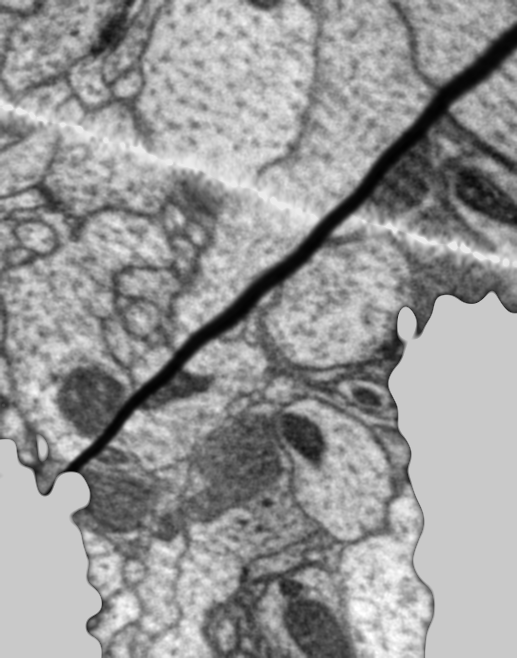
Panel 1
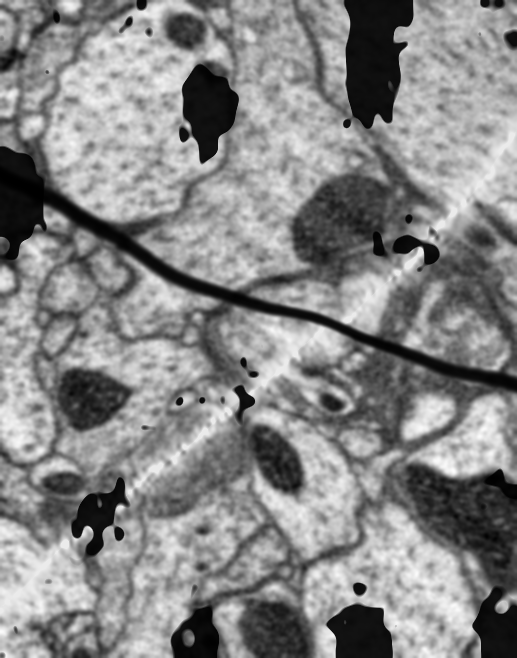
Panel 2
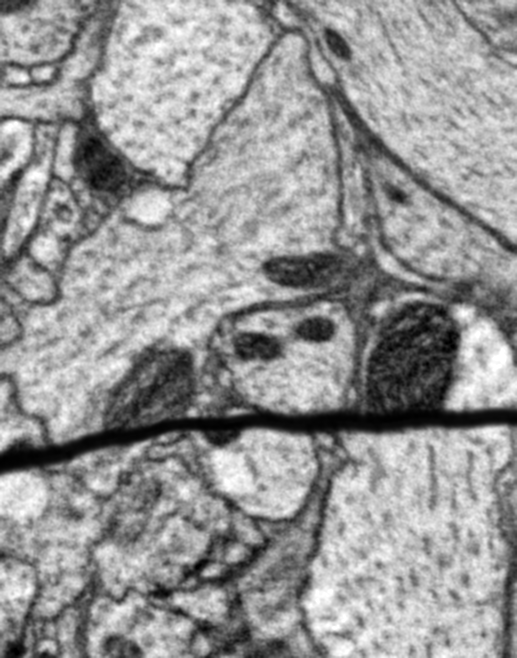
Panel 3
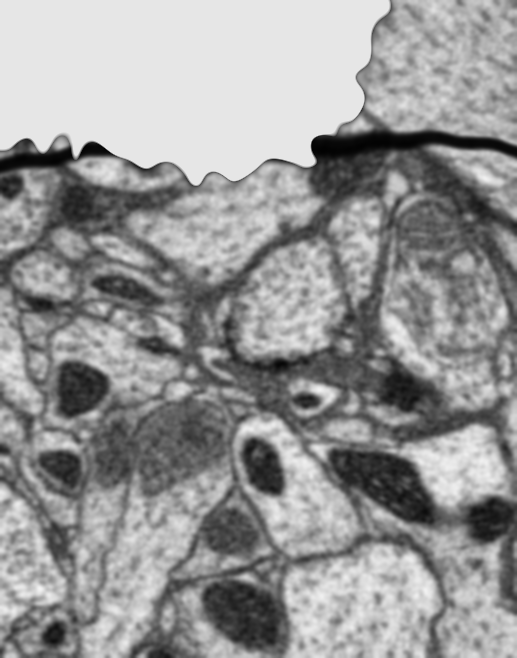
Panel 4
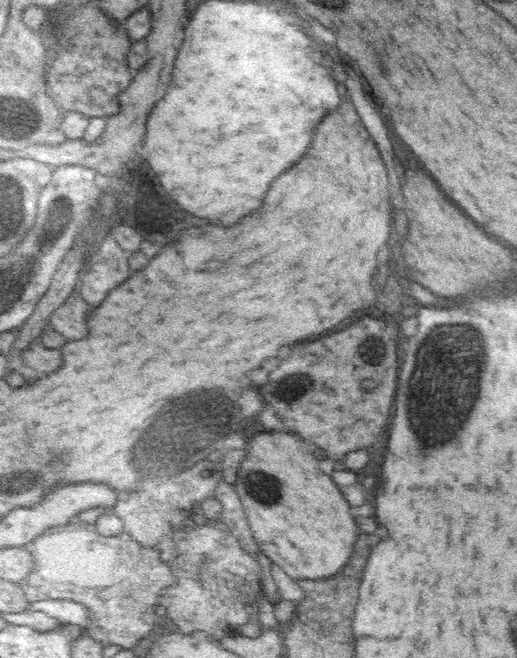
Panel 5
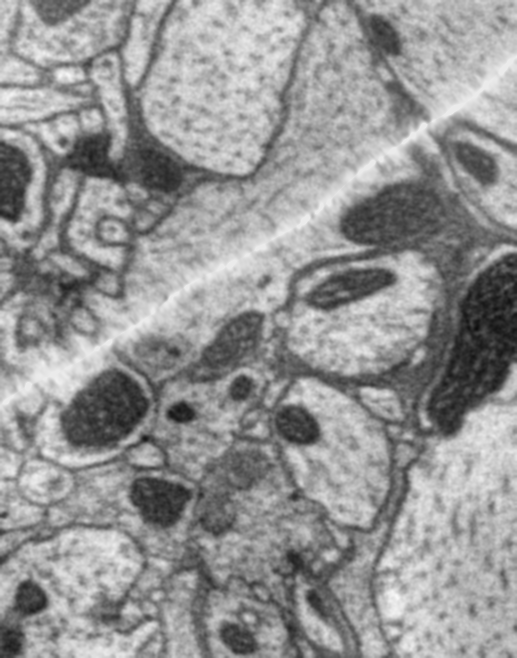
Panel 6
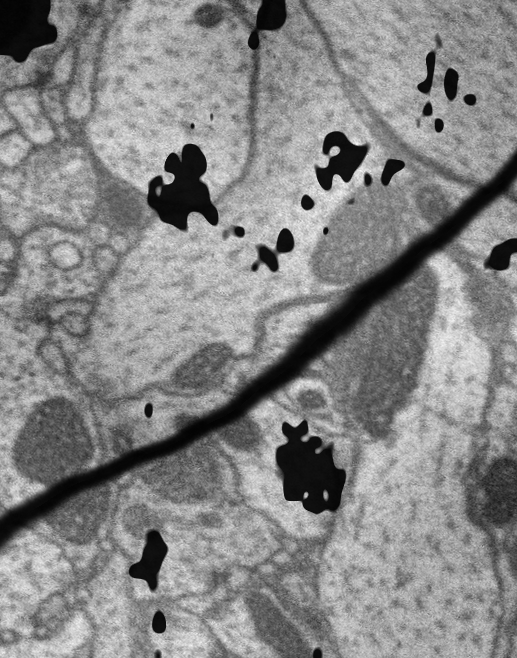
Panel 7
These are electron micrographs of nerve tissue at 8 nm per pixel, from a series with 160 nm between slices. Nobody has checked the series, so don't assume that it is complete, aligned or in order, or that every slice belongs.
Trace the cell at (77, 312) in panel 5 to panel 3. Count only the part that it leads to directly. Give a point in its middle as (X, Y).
(24, 274)

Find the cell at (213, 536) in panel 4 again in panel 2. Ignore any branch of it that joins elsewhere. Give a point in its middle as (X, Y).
(259, 562)

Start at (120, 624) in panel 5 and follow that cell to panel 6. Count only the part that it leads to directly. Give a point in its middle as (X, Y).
(157, 506)

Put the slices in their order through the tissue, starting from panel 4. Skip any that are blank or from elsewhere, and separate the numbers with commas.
4, 2, 1, 7, 6, 3, 5

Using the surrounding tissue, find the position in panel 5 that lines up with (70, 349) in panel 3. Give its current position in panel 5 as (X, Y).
(107, 379)

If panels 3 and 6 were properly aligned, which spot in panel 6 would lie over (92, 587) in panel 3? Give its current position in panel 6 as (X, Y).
(204, 568)

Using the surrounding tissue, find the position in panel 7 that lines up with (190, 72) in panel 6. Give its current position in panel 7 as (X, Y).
(151, 95)

